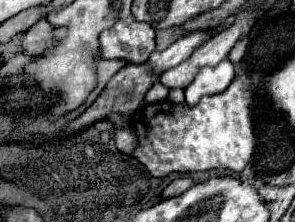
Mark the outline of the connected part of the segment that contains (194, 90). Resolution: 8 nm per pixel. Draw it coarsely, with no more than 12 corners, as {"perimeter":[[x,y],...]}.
{"perimeter":[[228,58],[204,66],[186,88],[194,106],[202,96],[224,92],[234,77]]}

